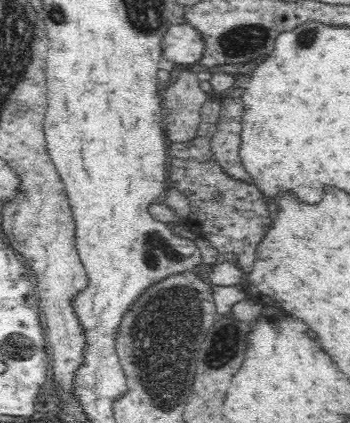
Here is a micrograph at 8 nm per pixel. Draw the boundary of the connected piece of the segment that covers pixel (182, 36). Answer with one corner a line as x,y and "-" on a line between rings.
190,23
170,26
164,34
162,50
164,58
168,58
175,65
192,65
199,63
205,49
202,35

